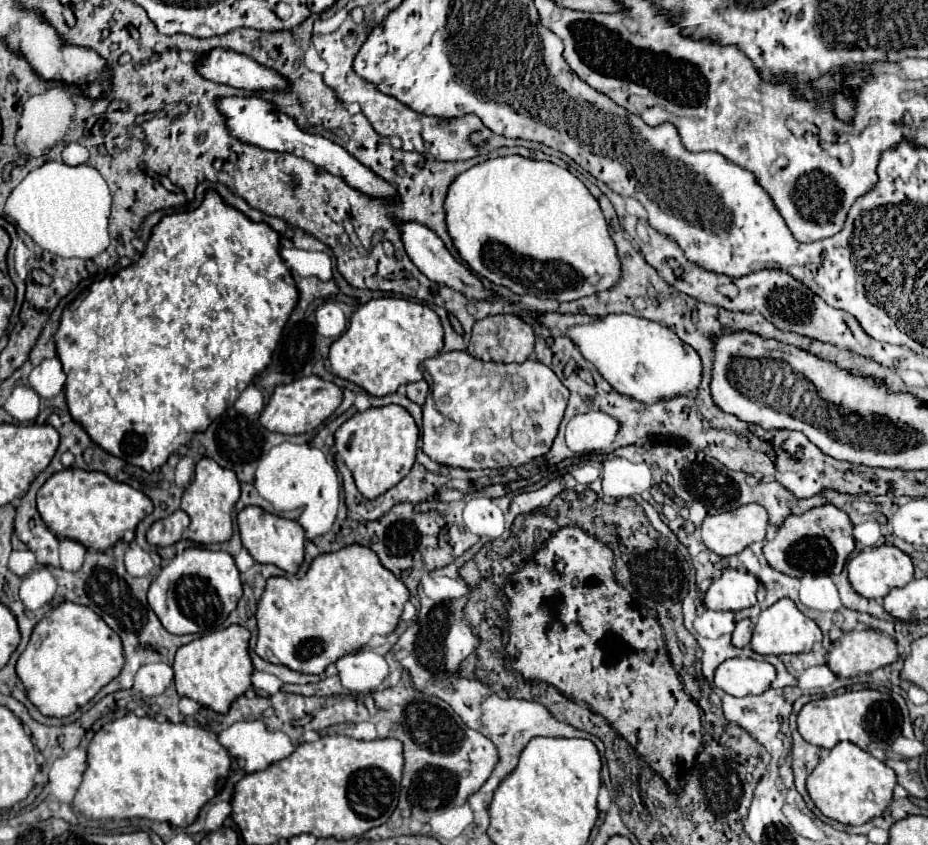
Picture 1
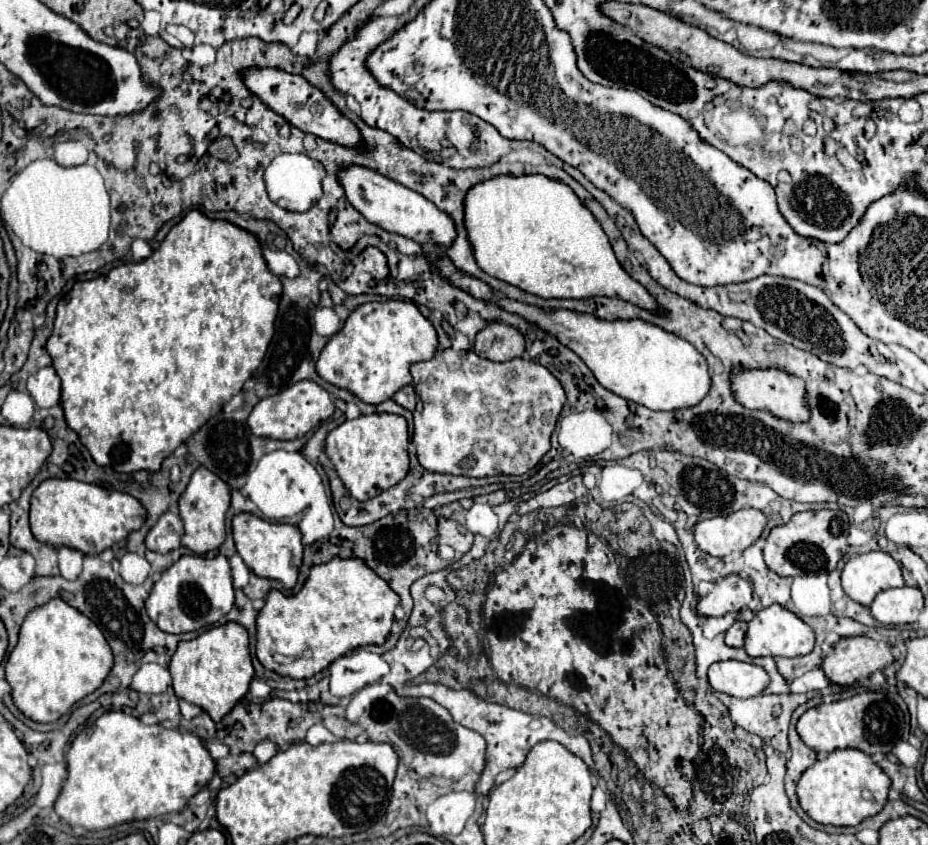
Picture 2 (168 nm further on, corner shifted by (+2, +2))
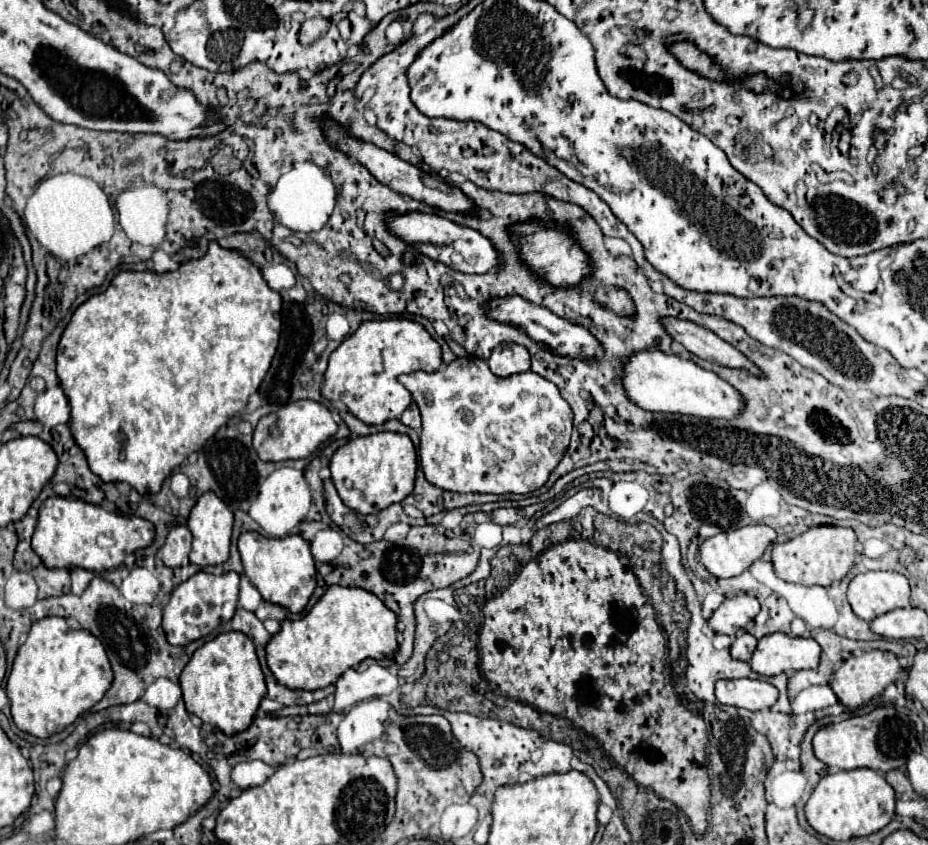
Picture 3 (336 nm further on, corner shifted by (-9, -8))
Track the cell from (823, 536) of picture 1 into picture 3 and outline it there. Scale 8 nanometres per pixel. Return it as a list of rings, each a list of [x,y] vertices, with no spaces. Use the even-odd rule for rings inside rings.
[[[819,525],[811,527],[809,531],[797,535],[787,543],[773,545],[773,567],[777,577],[789,583],[801,585],[821,585],[829,587],[835,581],[841,581],[855,563],[855,543],[857,537],[851,527],[833,527],[833,525]]]

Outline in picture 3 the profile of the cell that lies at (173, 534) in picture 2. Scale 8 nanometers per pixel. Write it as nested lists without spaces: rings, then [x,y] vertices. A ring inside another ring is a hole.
[[[177,525],[167,535],[167,541],[157,551],[157,557],[165,563],[165,567],[183,567],[189,565],[189,551],[191,551],[191,531],[185,525]]]

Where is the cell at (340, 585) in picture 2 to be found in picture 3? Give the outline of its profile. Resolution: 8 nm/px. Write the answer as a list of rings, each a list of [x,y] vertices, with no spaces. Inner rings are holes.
[[[333,585],[305,617],[281,623],[281,631],[267,645],[267,665],[275,679],[289,689],[323,689],[363,659],[391,661],[399,649],[395,625],[397,615],[373,593]]]

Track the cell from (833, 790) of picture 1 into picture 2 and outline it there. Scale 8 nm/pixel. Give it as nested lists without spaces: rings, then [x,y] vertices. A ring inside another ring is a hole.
[[[836,749],[826,759],[816,761],[804,771],[796,793],[802,809],[824,825],[858,825],[882,811],[890,789],[890,777],[878,767],[870,755],[858,749]]]

